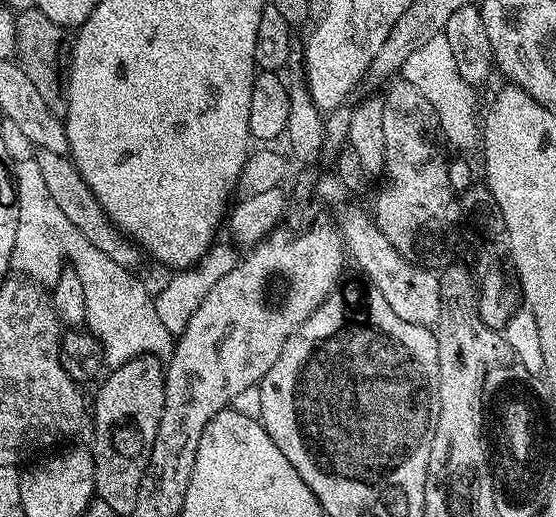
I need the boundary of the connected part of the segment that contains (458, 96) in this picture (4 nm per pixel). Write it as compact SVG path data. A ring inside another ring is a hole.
M434 34L417 52L412 52L409 60L405 60L401 71L402 81L413 84L420 90L425 100L433 104L433 112L439 117L439 128L448 147L456 146L456 151L467 152L480 145L481 122L477 115L480 113L479 102L475 99L476 87L465 84L461 80L461 72L457 72L457 63L453 60L453 47L443 34ZM475 113L476 118L475 118Z

